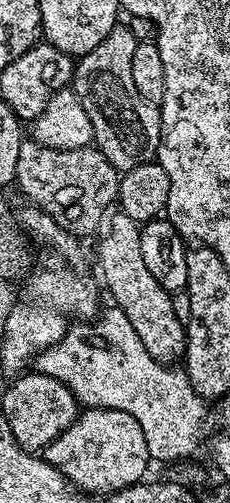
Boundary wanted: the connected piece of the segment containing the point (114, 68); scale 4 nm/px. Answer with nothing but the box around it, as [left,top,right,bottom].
[72,24,162,172]

